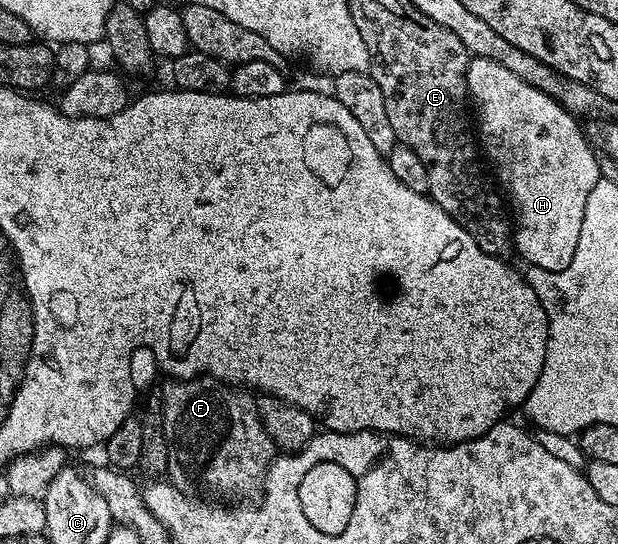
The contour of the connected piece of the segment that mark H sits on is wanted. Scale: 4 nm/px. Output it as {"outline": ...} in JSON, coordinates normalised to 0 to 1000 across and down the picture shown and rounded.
{"outline":[[[764,105],[757,110],[757,132],[754,134],[754,156],[757,158],[757,180],[761,184],[762,195],[767,199],[767,226],[769,232],[773,235],[773,263],[775,268],[780,272],[782,283],[786,287],[788,298],[793,301],[796,298],[794,313],[799,316],[803,313],[801,327],[806,331],[809,327],[807,342],[814,346],[814,349],[819,353],[822,349],[820,364],[825,368],[828,364],[828,373],[832,379],[835,379],[835,395],[832,388],[832,461],[833,467],[838,471],[843,469],[845,474],[850,476],[850,485],[853,485],[854,491],[869,491],[871,494],[883,494],[885,498],[908,498],[909,494],[916,494],[916,487],[922,487],[922,480],[929,480],[929,465],[935,458],[935,436],[942,436],[942,399],[948,399],[948,368],[955,364],[955,347],[961,347],[961,340],[964,335],[969,333],[971,327],[974,327],[971,320],[971,292],[968,290],[966,279],[961,276],[956,263],[953,263],[951,254],[945,250],[945,235],[940,232],[940,228],[935,224],[934,213],[927,211],[926,206],[917,204],[911,197],[908,189],[903,188],[901,182],[893,182],[885,175],[883,171],[877,171],[869,160],[864,156],[858,156],[851,149],[845,149],[845,142],[838,142],[838,134],[825,134],[825,127],[819,127],[819,119],[812,119],[806,112],[799,112],[798,108],[780,108],[775,105]]]}

